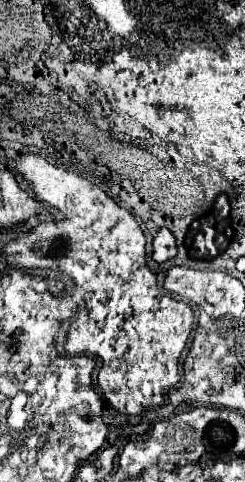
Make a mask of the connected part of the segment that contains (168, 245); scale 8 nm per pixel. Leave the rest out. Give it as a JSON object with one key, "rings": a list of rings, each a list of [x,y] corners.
{"rings":[[[161,228],[153,240],[153,260],[157,264],[163,264],[163,262],[175,258],[175,254],[177,254],[175,236],[167,228]]]}

